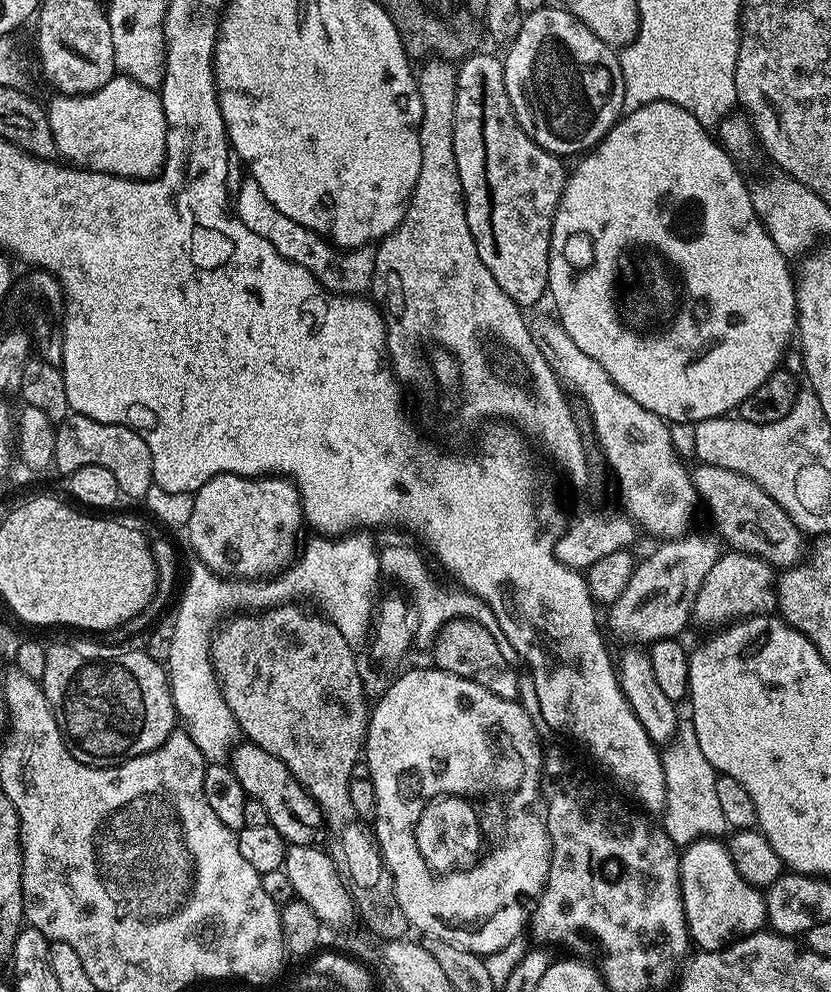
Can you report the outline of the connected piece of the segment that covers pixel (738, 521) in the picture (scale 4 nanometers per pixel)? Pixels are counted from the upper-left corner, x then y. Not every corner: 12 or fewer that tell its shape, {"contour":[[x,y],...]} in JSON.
{"contour":[[697,463],[697,497],[731,551],[776,570],[805,537],[762,486]]}

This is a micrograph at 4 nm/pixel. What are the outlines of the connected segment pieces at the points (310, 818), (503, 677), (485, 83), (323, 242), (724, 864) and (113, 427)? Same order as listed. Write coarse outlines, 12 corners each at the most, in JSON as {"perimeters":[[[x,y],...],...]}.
{"perimeters":[[[237,745],[232,773],[289,845],[315,845],[319,802],[286,762]],[[474,620],[444,624],[435,667],[516,700],[518,672]],[[504,61],[456,74],[454,154],[478,258],[545,299],[565,161],[522,130]],[[250,174],[234,214],[328,291],[371,289],[376,253],[286,218]],[[719,839],[680,857],[691,943],[720,952],[766,924]],[[72,412],[56,425],[55,471],[110,470],[143,501],[152,459],[133,428]]]}

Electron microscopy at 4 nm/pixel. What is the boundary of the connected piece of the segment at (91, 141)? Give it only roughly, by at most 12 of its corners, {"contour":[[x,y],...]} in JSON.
{"contour":[[117,74],[47,105],[75,167],[150,180],[164,171],[159,91]]}

